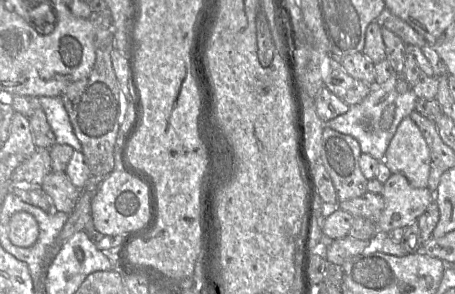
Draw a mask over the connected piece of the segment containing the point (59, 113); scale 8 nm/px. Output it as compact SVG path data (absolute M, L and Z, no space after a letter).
M44 96L38 99L55 135L56 144L70 145L75 151L82 152L82 146L74 134L62 98Z

